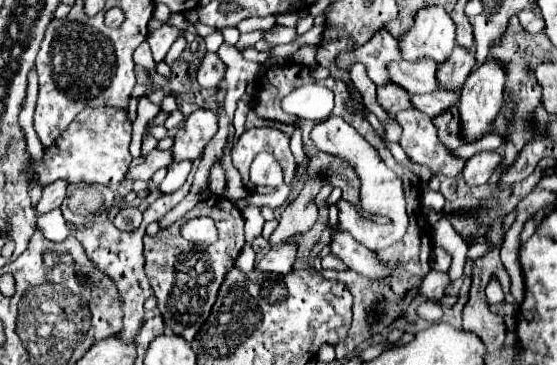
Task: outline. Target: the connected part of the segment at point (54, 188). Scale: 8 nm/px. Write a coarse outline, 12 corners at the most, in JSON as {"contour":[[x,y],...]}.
{"contour":[[56,181],[42,191],[38,215],[44,215],[62,205],[66,181]]}

